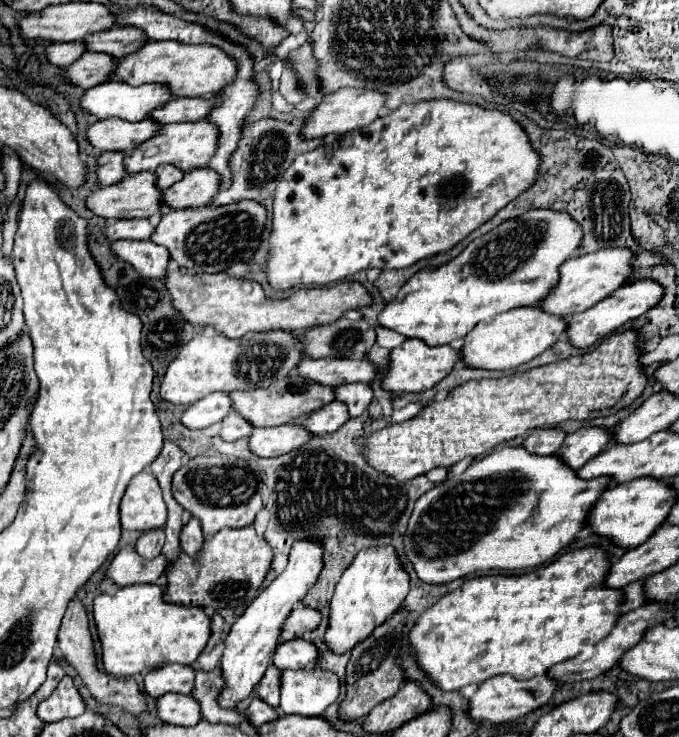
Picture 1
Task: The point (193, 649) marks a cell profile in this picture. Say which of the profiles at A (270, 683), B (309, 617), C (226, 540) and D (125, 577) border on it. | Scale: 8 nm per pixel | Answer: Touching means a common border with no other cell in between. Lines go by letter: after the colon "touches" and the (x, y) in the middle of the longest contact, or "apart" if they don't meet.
A: apart
B: apart
C: touches (183, 604)
D: touches (136, 584)

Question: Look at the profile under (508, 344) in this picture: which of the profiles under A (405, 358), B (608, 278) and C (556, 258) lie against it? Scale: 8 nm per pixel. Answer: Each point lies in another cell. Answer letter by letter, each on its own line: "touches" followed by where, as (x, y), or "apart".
A: touches (461, 352)
B: touches (552, 312)
C: touches (497, 314)

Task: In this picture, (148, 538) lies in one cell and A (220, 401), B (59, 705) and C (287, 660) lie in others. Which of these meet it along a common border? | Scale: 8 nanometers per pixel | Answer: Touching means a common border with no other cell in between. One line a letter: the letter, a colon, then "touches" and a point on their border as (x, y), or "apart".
A: apart
B: apart
C: apart

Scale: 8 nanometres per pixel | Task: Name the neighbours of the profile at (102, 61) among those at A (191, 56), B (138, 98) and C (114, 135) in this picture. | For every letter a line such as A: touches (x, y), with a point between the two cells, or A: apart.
A: touches (114, 70)
B: touches (98, 84)
C: apart

